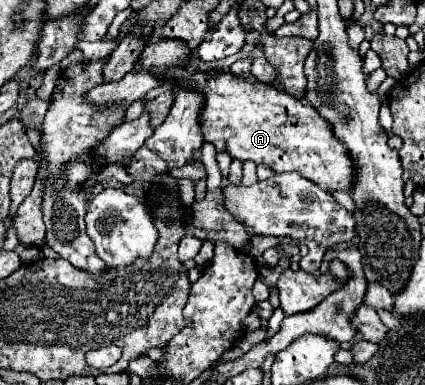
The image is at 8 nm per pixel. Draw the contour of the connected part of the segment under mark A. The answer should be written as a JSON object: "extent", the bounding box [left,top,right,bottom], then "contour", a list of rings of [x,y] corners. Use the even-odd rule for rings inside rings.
{"extent":[137,39,355,193],"contour":[[[149,39],[139,57],[137,69],[151,69],[157,75],[171,71],[173,79],[177,79],[181,87],[191,87],[205,95],[201,129],[205,141],[213,143],[217,151],[227,151],[239,161],[263,163],[275,173],[297,171],[329,193],[351,191],[355,183],[355,163],[349,157],[347,147],[335,139],[331,123],[321,119],[309,103],[303,103],[273,85],[243,81],[233,73],[221,73],[215,79],[203,71],[189,73],[185,69],[187,63],[189,51],[183,41]]]}

